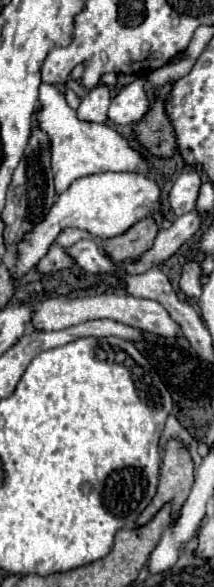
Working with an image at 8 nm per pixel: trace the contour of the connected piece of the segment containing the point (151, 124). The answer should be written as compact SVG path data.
M172 82L156 92L156 102L152 102L148 114L136 124L136 134L140 144L148 148L154 156L170 156L176 150L174 130L164 112L164 102L168 98L170 88Z

